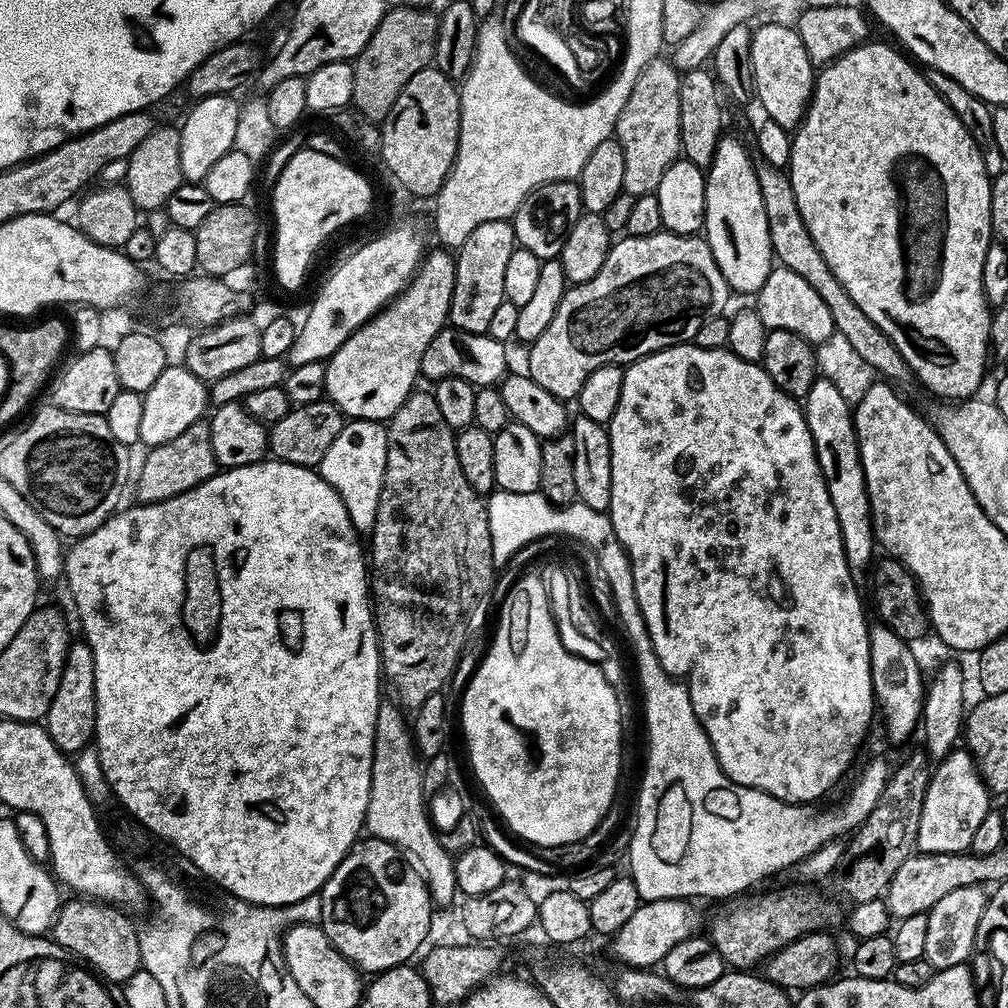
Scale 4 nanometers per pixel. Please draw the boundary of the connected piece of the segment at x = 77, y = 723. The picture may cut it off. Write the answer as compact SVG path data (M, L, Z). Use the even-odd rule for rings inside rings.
M86 642L79 643L69 643L66 662L62 666L62 682L58 682L54 702L50 702L46 717L46 727L54 746L58 746L58 750L65 754L83 753L93 743L96 734L94 654Z

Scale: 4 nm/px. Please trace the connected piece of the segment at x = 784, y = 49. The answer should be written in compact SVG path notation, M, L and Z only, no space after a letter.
M765 22L752 34L750 58L754 62L755 99L764 107L763 115L767 119L778 122L778 126L789 130L796 129L804 121L808 103L812 100L814 83L814 65L806 54L806 46L802 46L802 38L795 27Z

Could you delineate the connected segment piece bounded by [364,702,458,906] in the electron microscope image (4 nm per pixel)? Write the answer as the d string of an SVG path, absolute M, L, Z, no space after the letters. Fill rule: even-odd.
M381 703L374 726L374 758L370 778L370 802L366 810L369 837L385 840L399 848L405 857L413 856L415 867L424 877L433 905L448 904L458 896L456 864L453 853L442 846L437 829L432 827L424 798L422 760L412 742L409 721L395 703Z

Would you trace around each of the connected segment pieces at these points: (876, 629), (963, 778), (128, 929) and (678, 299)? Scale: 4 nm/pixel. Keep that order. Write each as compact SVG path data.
M876 622L869 627L870 638L870 666L872 667L872 690L876 697L878 712L884 715L884 728L894 743L900 744L912 736L912 731L917 731L924 714L924 694L926 691L926 676L920 673L920 664L912 653L913 645L907 640L898 638L894 630L887 628L883 622Z
M954 750L945 760L939 761L931 769L926 786L926 798L922 802L922 818L918 822L918 838L916 848L921 852L930 854L954 854L966 852L971 849L974 834L982 823L982 818L990 811L990 793L976 768L976 762L971 752L967 750Z
M72 898L61 905L50 934L56 944L83 960L112 983L123 984L141 969L139 929L125 911L90 898Z
M661 230L645 236L625 235L620 239L608 249L602 270L598 270L590 282L569 287L558 306L558 314L554 314L554 322L542 330L537 340L531 341L527 375L559 400L575 401L582 382L586 382L598 366L627 366L652 352L695 341L698 326L702 326L708 316L721 315L728 304L728 283L722 278L722 270L718 270L718 262L714 262L714 254L703 235L679 236Z

